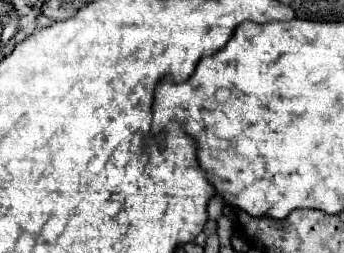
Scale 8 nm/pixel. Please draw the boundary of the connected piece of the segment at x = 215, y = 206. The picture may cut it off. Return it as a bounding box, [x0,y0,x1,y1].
[208,195,225,220]

